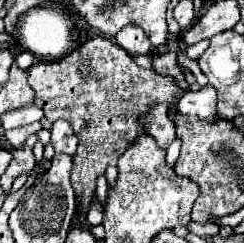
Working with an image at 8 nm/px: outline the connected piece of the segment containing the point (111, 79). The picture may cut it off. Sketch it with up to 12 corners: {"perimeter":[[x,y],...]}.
{"perimeter":[[101,36],[29,68],[33,104],[73,124],[81,224],[97,176],[181,88]]}

